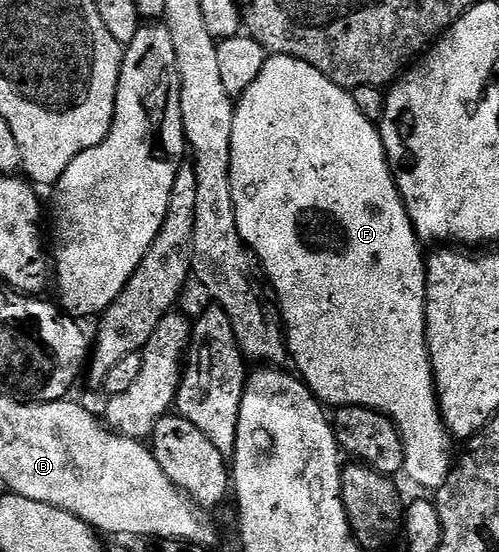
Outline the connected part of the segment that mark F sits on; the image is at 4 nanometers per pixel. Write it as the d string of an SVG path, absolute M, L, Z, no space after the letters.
M275 54L266 57L265 63L263 64L263 72L259 72L259 76L255 76L255 84L251 84L251 88L247 88L247 92L243 92L241 97L236 99L235 102L233 123L231 124L231 200L235 208L235 220L241 233L241 240L252 253L253 250L257 253L257 258L261 261L261 266L265 269L265 274L269 277L269 282L273 285L274 292L277 293L277 302L281 305L279 317L283 323L285 341L289 347L289 358L291 362L297 365L298 371L296 370L296 373L299 375L301 381L309 387L310 392L317 397L318 402L324 404L326 407L366 406L372 410L378 410L380 414L386 414L387 417L391 418L397 426L397 431L401 433L401 439L403 439L405 444L404 473L406 475L409 474L410 480L415 485L426 486L429 492L437 491L447 480L450 470L455 465L455 453L453 454L452 444L454 445L454 443L451 441L451 435L447 427L445 427L445 422L441 418L441 406L437 402L437 388L433 384L433 366L429 363L429 346L425 343L425 267L427 265L427 258L424 253L421 255L421 249L423 249L422 243L413 230L413 222L405 210L405 202L401 199L401 194L397 190L393 173L389 171L389 161L387 160L385 149L381 143L380 129L374 123L370 122L367 116L363 116L363 112L359 112L359 104L355 104L352 93L345 90L342 86L336 86L327 76L323 76L323 72L319 72L319 68L315 68L303 60L292 58L286 54Z

